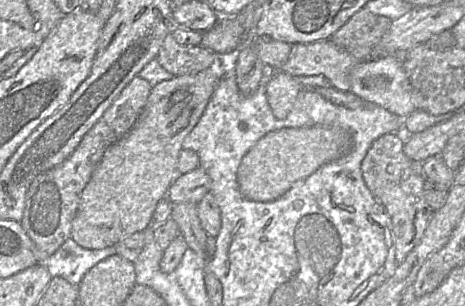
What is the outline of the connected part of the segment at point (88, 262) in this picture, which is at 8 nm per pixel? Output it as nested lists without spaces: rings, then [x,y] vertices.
[[[69,238],[55,253],[40,263],[45,264],[52,277],[63,277],[69,283],[78,286],[88,270],[116,254],[115,246],[98,250],[86,249]]]

